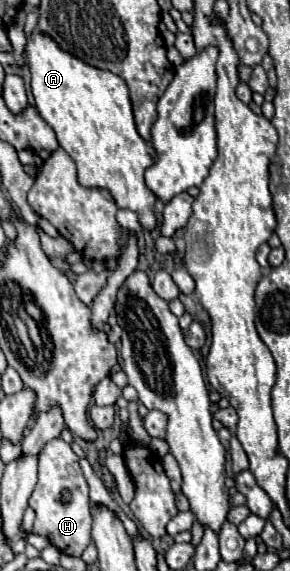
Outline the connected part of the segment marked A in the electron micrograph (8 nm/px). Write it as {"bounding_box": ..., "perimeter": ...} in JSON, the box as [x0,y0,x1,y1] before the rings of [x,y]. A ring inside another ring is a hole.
{"bounding_box":[24,31,158,231],"perimeter":[[[38,31],[28,41],[24,53],[32,71],[30,85],[32,85],[32,95],[40,111],[40,117],[54,129],[60,147],[74,159],[78,167],[78,183],[88,189],[94,189],[94,187],[106,189],[120,209],[134,211],[138,215],[140,225],[146,231],[152,231],[158,223],[154,213],[154,205],[158,199],[156,195],[152,195],[152,191],[148,191],[144,183],[144,171],[152,165],[152,155],[156,155],[156,151],[152,151],[152,145],[148,145],[136,131],[132,101],[130,101],[124,79],[120,79],[110,71],[90,67],[84,61],[72,57],[70,53],[64,53],[50,37]]]}

